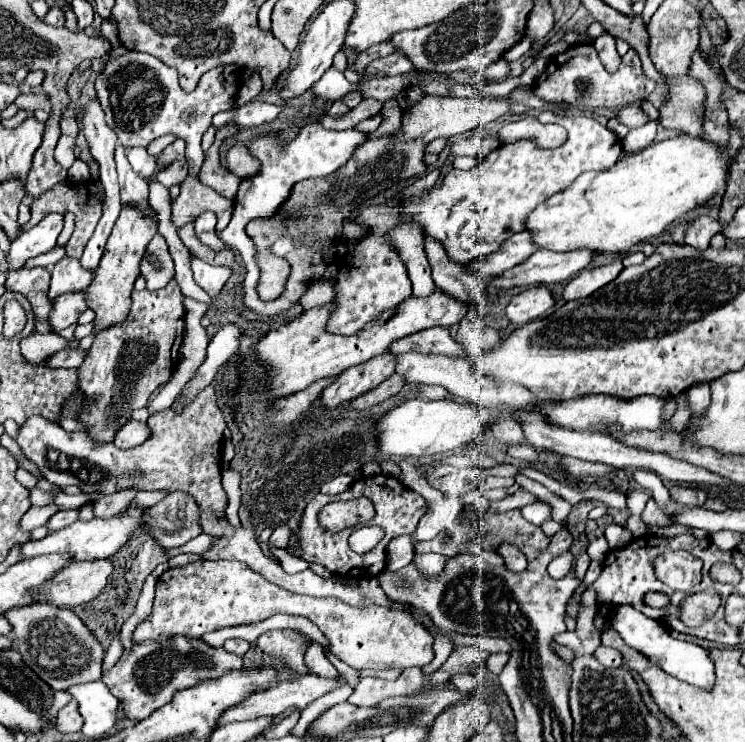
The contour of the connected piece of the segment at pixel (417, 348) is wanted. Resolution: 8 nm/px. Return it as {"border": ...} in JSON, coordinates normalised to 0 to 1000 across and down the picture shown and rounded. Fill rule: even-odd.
{"border":[[[574,442],[572,447],[558,447],[556,453],[545,453],[545,458],[529,458],[529,464],[523,466],[523,474],[572,474],[572,477],[599,477],[599,480],[626,480],[623,469],[607,458],[601,442]]]}

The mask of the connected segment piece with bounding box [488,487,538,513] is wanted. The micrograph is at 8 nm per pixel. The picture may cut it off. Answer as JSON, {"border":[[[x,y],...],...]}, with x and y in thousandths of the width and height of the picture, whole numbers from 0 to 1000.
{"border":[[[698,656],[689,667],[670,675],[662,675],[655,685],[656,691],[675,691],[687,686],[697,686],[713,679],[722,673],[713,664]]]}

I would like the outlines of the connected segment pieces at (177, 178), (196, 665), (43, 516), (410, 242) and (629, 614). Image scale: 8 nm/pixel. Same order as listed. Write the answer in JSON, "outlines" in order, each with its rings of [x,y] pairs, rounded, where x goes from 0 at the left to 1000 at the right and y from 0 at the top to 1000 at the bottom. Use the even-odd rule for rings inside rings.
{"outlines":[[[[236,216],[236,218],[231,218],[223,229],[212,232],[212,235],[207,237],[207,243],[215,245],[215,248],[220,248],[223,253],[228,253],[231,248],[242,248],[250,237],[252,237],[252,221],[244,218],[244,216]]],[[[234,857],[217,865],[177,863],[177,873],[166,879],[161,889],[137,911],[137,919],[158,941],[166,965],[180,973],[188,973],[199,968],[207,957],[226,949],[236,933],[258,927],[274,916],[293,916],[303,906],[322,900],[325,900],[322,884],[314,884],[301,873],[285,873],[266,860]]],[[[75,679],[56,682],[56,685],[43,682],[40,690],[35,690],[35,695],[30,698],[30,712],[35,712],[35,714],[46,714],[46,712],[51,712],[51,709],[59,709],[59,706],[62,706],[78,687],[81,687],[81,682],[75,682]]],[[[545,299],[529,313],[521,315],[523,326],[532,332],[534,342],[540,345],[540,353],[545,356],[553,377],[553,399],[574,399],[574,388],[585,388],[577,372],[577,356],[569,340],[569,323],[566,313],[558,302]]],[[[827,819],[824,830],[821,830],[821,846],[835,857],[835,863],[851,873],[854,879],[864,881],[872,892],[878,892],[883,900],[889,900],[891,906],[897,906],[899,911],[907,911],[915,919],[923,919],[934,927],[942,930],[956,930],[958,925],[958,892],[950,881],[950,876],[929,868],[929,865],[915,865],[907,863],[897,854],[894,846],[889,846],[889,841],[883,841],[881,836],[872,836],[870,830],[864,830],[862,825],[851,822],[851,819]]]]}

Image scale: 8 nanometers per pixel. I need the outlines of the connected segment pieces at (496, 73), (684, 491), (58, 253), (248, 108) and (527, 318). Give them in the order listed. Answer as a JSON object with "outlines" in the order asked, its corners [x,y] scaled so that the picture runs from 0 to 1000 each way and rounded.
{"outlines":[[[[671,78],[668,84],[658,86],[658,92],[652,94],[652,105],[660,108],[660,111],[663,111],[663,108],[677,108],[677,105],[682,102],[682,94],[685,94],[685,92],[682,92],[682,84]]],[[[902,655],[899,666],[907,677],[926,679],[926,682],[942,682],[948,674],[948,660],[942,658],[929,658],[929,655]]],[[[74,333],[75,336],[70,336],[68,338],[52,344],[47,348],[42,348],[40,350],[36,352],[36,361],[44,361],[44,360],[66,360],[66,358],[72,358],[78,352],[81,352],[89,338],[87,333]]],[[[333,137],[328,143],[319,143],[314,148],[306,151],[295,151],[293,156],[287,156],[285,167],[290,173],[301,170],[303,164],[317,164],[322,173],[333,173],[333,170],[349,170],[357,164],[365,164],[373,159],[376,154],[376,143],[368,140],[357,140],[357,137]]],[[[717,385],[701,391],[695,399],[685,404],[679,412],[679,426],[687,437],[703,439],[714,431],[719,431],[725,423],[738,418],[744,412],[744,402],[733,385]]]]}

